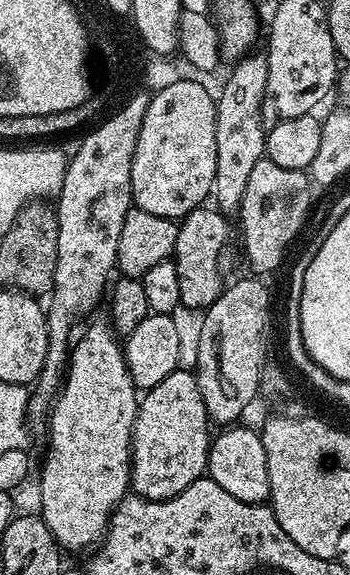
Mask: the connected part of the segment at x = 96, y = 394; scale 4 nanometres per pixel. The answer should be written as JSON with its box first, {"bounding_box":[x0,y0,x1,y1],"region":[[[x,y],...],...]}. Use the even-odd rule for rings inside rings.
{"bounding_box":[38,319,138,553],"region":[[[93,319],[88,329],[84,333],[79,333],[78,339],[71,345],[68,358],[68,370],[64,374],[60,385],[59,393],[50,409],[50,415],[46,425],[46,437],[48,436],[48,453],[44,456],[44,465],[40,468],[40,509],[38,515],[46,522],[50,534],[54,534],[57,544],[65,553],[84,552],[95,549],[100,541],[104,539],[104,534],[108,530],[108,519],[112,516],[112,511],[123,502],[124,497],[129,495],[132,483],[132,427],[136,421],[136,406],[138,403],[138,389],[132,375],[128,369],[128,363],[124,357],[121,337],[115,327],[104,320]]]}

